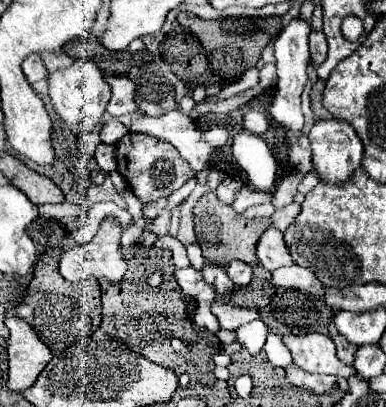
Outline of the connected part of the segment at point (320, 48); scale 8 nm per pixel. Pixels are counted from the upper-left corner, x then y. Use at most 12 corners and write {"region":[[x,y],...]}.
{"region":[[323,31],[309,37],[311,61],[319,65],[327,57]]}

